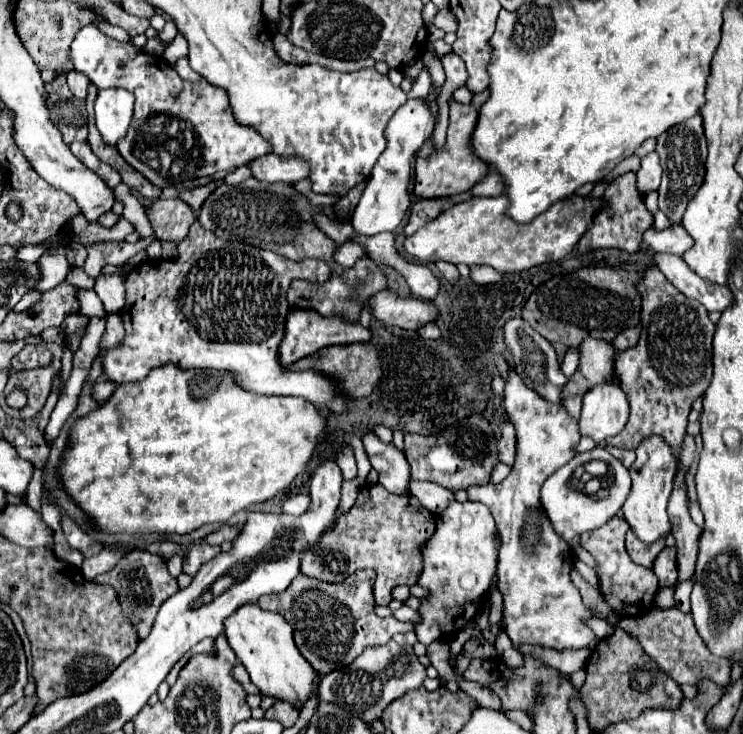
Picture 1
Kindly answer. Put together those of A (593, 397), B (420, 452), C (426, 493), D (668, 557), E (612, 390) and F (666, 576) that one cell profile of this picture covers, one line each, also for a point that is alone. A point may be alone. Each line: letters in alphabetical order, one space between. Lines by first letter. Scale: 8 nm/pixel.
A E
B
C
D F

